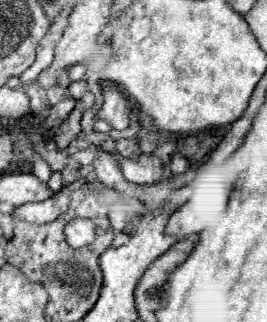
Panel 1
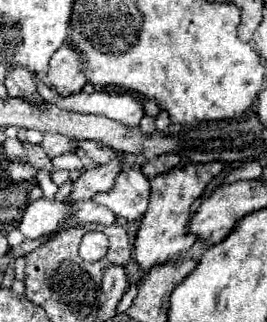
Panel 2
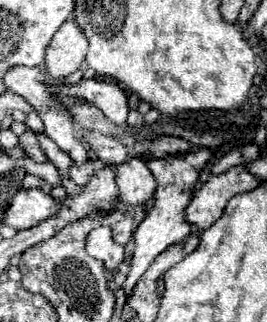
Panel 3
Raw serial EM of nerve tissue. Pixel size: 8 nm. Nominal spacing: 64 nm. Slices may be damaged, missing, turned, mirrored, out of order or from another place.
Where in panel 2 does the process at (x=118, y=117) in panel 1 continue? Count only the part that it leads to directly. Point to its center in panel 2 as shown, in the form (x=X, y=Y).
(x=123, y=107)

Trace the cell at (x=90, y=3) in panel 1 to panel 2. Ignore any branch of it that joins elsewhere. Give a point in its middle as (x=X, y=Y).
(x=64, y=76)

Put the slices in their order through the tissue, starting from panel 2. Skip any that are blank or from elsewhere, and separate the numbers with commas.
2, 3, 1

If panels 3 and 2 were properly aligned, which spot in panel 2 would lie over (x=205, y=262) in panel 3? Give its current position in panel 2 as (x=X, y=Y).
(x=203, y=279)

